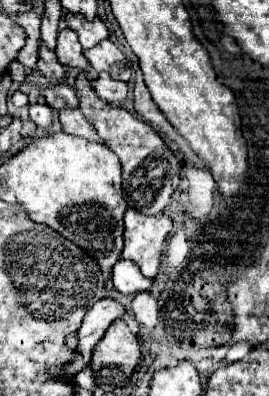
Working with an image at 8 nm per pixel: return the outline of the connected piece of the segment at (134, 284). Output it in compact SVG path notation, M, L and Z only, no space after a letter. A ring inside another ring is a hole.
M119 260L113 270L111 270L111 280L117 292L129 296L129 294L137 294L137 292L147 292L151 290L151 280L145 278L137 264L131 260Z

